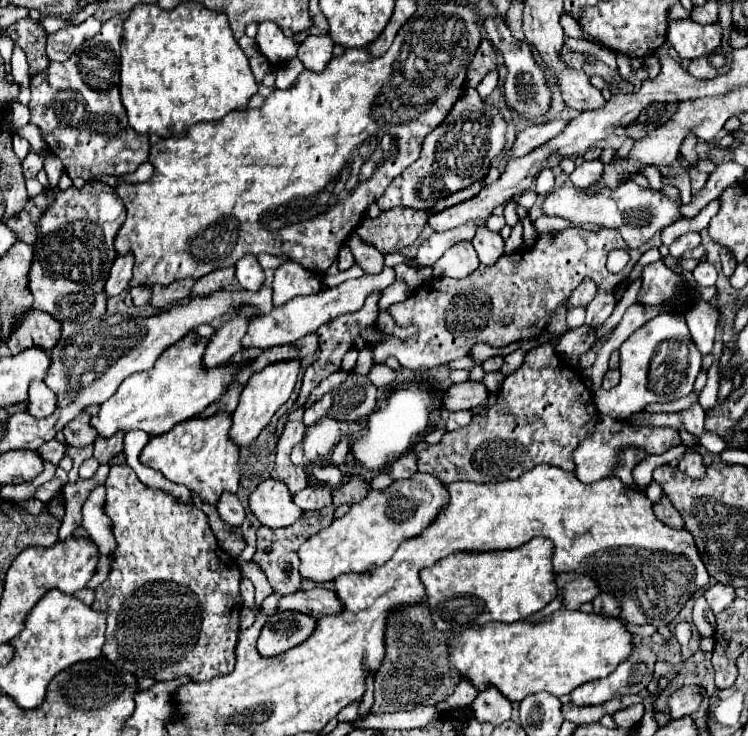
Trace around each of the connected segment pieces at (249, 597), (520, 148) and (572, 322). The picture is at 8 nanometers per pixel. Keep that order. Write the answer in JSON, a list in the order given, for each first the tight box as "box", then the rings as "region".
[{"box":[240,578,258,616],"region":[[[242,578],[240,582],[240,597],[243,606],[249,607],[255,616],[258,615],[257,607],[255,607],[255,588],[253,583],[247,579]]]},{"box":[505,119,567,159],"region":[[[553,119],[547,123],[539,123],[539,125],[529,125],[525,131],[519,133],[513,149],[505,155],[505,159],[521,157],[521,155],[537,149],[537,145],[545,145],[545,141],[551,137],[557,137],[565,125],[567,125],[567,119]]]},{"box":[567,307,585,329],"region":[[[575,307],[567,311],[567,329],[575,329],[581,327],[585,323],[585,309],[583,307]]]}]

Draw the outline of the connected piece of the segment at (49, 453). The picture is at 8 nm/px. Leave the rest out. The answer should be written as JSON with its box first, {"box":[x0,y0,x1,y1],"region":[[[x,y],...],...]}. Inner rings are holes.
{"box":[37,441,65,465],"region":[[[47,441],[47,443],[43,443],[39,449],[37,449],[37,453],[39,453],[39,457],[43,459],[43,461],[51,461],[53,465],[57,465],[59,461],[61,461],[61,457],[65,455],[65,445],[61,445],[59,441]]]}

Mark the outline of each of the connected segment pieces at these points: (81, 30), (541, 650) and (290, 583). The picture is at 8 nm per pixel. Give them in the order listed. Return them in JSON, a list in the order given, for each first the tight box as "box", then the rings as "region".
[{"box":[45,17,101,61],"region":[[[89,17],[81,25],[69,25],[69,27],[63,27],[59,31],[47,35],[45,53],[47,53],[49,61],[67,61],[71,57],[71,53],[83,41],[95,37],[99,33],[99,29],[101,29],[101,21],[95,17]]]},{"box":[447,607,631,701],"region":[[[565,607],[535,623],[471,625],[471,629],[463,629],[459,635],[447,639],[449,667],[459,677],[471,681],[477,691],[491,685],[509,701],[523,701],[527,695],[539,691],[555,697],[567,695],[587,681],[607,677],[629,657],[631,647],[631,633],[621,621],[597,613],[569,611]]]},{"box":[253,505,333,615],"region":[[[333,505],[325,507],[323,511],[309,511],[305,513],[297,523],[293,523],[291,527],[281,527],[281,529],[269,529],[269,527],[259,527],[257,531],[257,551],[253,555],[253,563],[257,563],[261,567],[261,571],[267,575],[267,581],[273,587],[273,595],[269,601],[263,601],[263,609],[273,615],[277,611],[277,599],[283,597],[285,593],[293,593],[299,589],[299,583],[303,581],[297,567],[299,567],[299,557],[297,551],[301,547],[301,543],[307,539],[307,535],[313,535],[313,527],[317,525],[327,527],[333,521]]]}]

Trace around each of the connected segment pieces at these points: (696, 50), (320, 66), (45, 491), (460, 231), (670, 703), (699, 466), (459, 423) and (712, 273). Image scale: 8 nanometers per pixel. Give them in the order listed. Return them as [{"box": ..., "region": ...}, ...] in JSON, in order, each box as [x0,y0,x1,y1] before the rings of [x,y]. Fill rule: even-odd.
[{"box":[667,19,721,59],"region":[[[691,19],[669,21],[667,43],[675,47],[681,59],[695,59],[705,53],[711,53],[721,43],[721,25],[699,25]]]},{"box":[299,37,333,71],"region":[[[307,37],[299,45],[299,61],[305,65],[309,71],[323,71],[325,65],[333,59],[333,41],[331,37]]]},{"box":[35,479,63,503],"region":[[[51,479],[51,481],[47,481],[47,483],[43,483],[37,491],[35,491],[35,499],[39,499],[39,501],[43,501],[43,503],[47,503],[57,491],[61,491],[63,489],[63,485],[61,485],[61,481],[59,479]]]},{"box":[409,223,481,269],"region":[[[467,223],[467,225],[461,225],[457,229],[451,229],[451,231],[443,231],[443,233],[433,233],[417,251],[417,255],[409,261],[409,267],[413,269],[423,269],[423,267],[433,267],[435,261],[439,257],[443,257],[443,253],[447,251],[447,247],[459,243],[459,241],[471,241],[475,231],[479,229],[481,225],[477,223]]]},{"box":[667,685,701,719],"region":[[[685,685],[679,687],[671,693],[671,697],[667,699],[667,713],[671,715],[671,719],[679,719],[685,715],[691,715],[693,711],[697,711],[699,703],[701,703],[701,693],[697,685]]]},{"box":[677,451,705,479],"region":[[[687,451],[677,467],[679,467],[679,471],[683,471],[685,475],[689,475],[693,479],[703,477],[703,473],[705,473],[705,465],[703,465],[699,451]]]},{"box":[445,411,473,427],"region":[[[461,411],[461,413],[449,413],[449,419],[447,419],[447,425],[445,427],[465,427],[469,425],[473,413],[471,411]]]},{"box":[693,261,717,287],"region":[[[701,261],[701,263],[693,269],[693,277],[695,277],[695,281],[697,281],[699,285],[711,287],[711,285],[715,285],[715,281],[717,281],[717,269],[715,269],[711,263]]]}]

